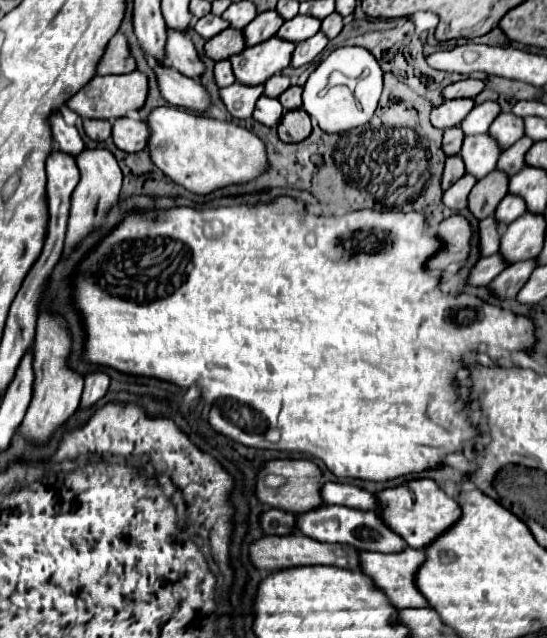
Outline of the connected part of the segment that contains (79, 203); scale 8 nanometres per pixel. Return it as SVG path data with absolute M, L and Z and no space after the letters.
M84 149L76 157L76 165L80 169L80 181L70 199L70 217L66 229L66 251L70 251L88 231L102 227L102 215L116 203L122 185L122 171L108 149Z

